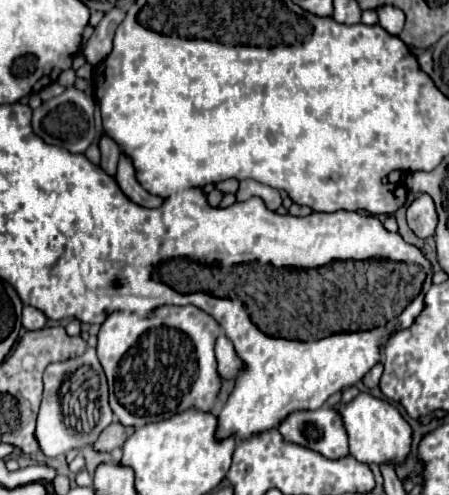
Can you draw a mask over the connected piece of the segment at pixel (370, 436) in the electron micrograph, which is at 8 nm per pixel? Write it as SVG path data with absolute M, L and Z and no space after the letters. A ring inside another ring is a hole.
M359 393L349 403L337 403L335 411L343 419L343 427L349 437L349 453L361 463L401 463L409 455L411 445L411 427L401 417L401 413L383 399L373 397L371 393Z

